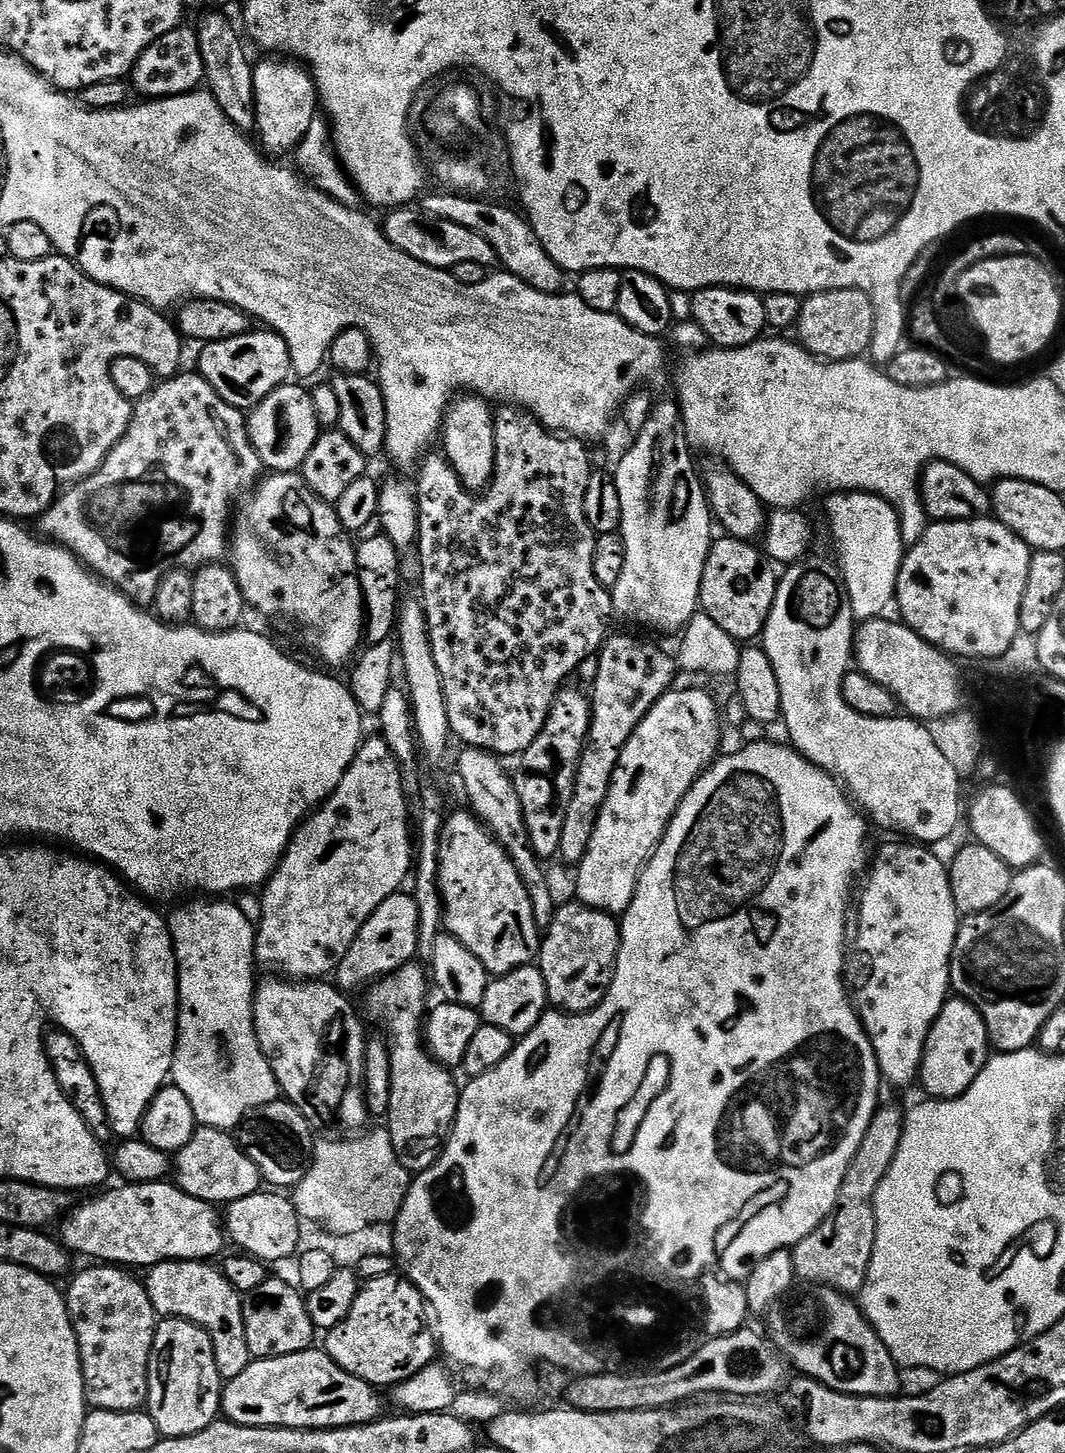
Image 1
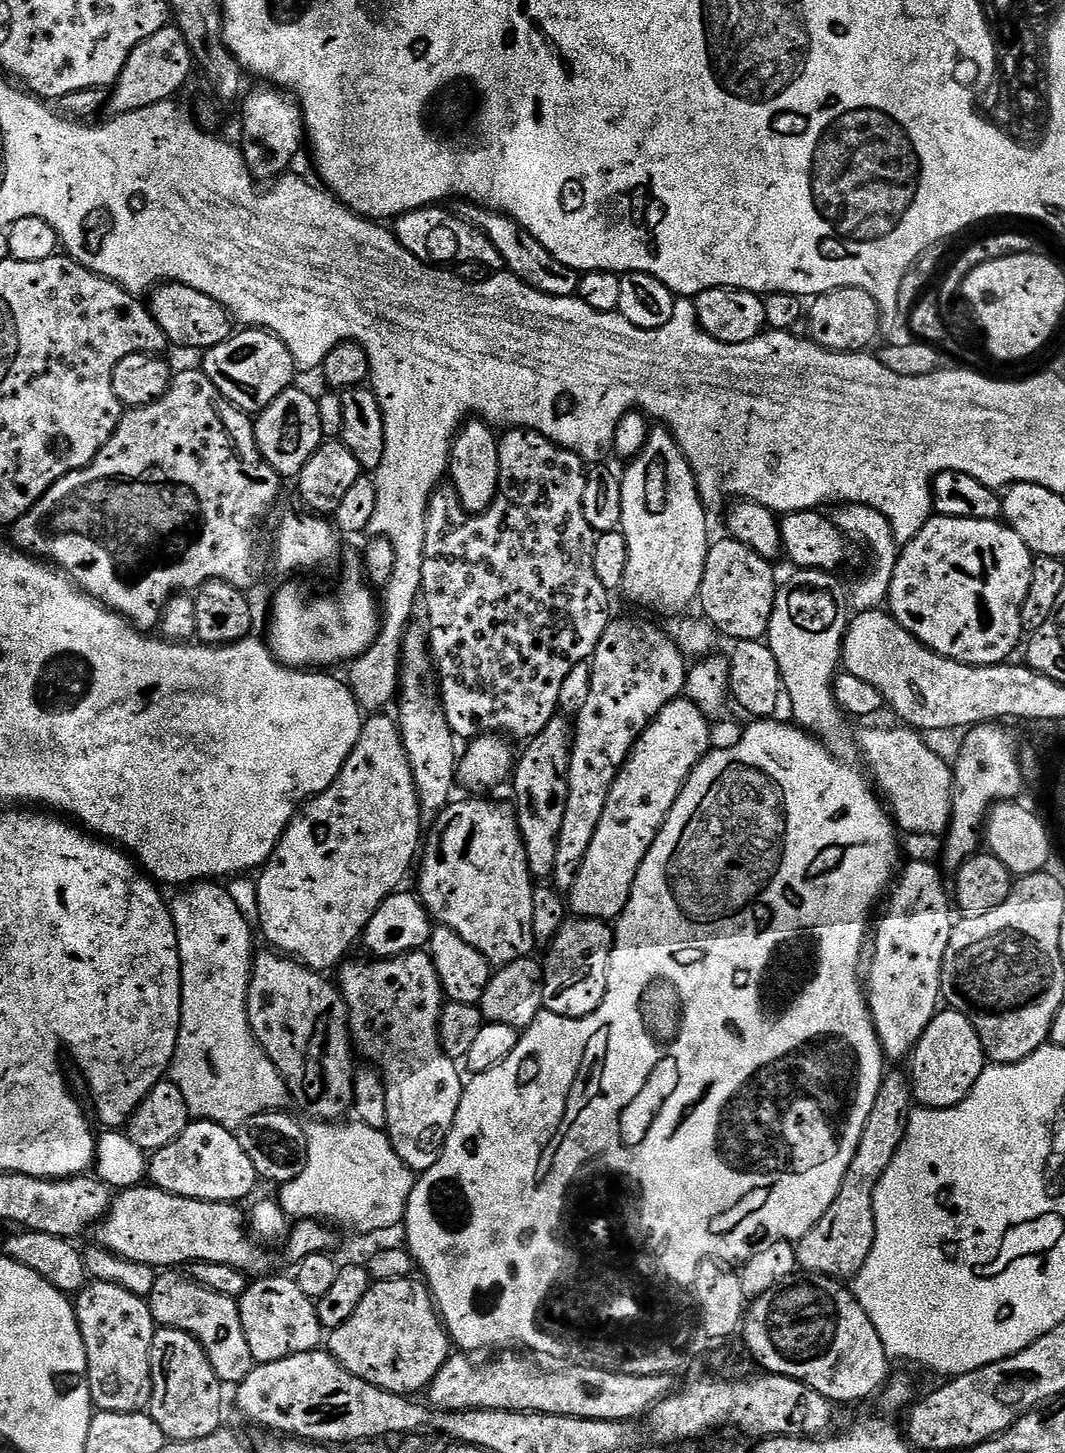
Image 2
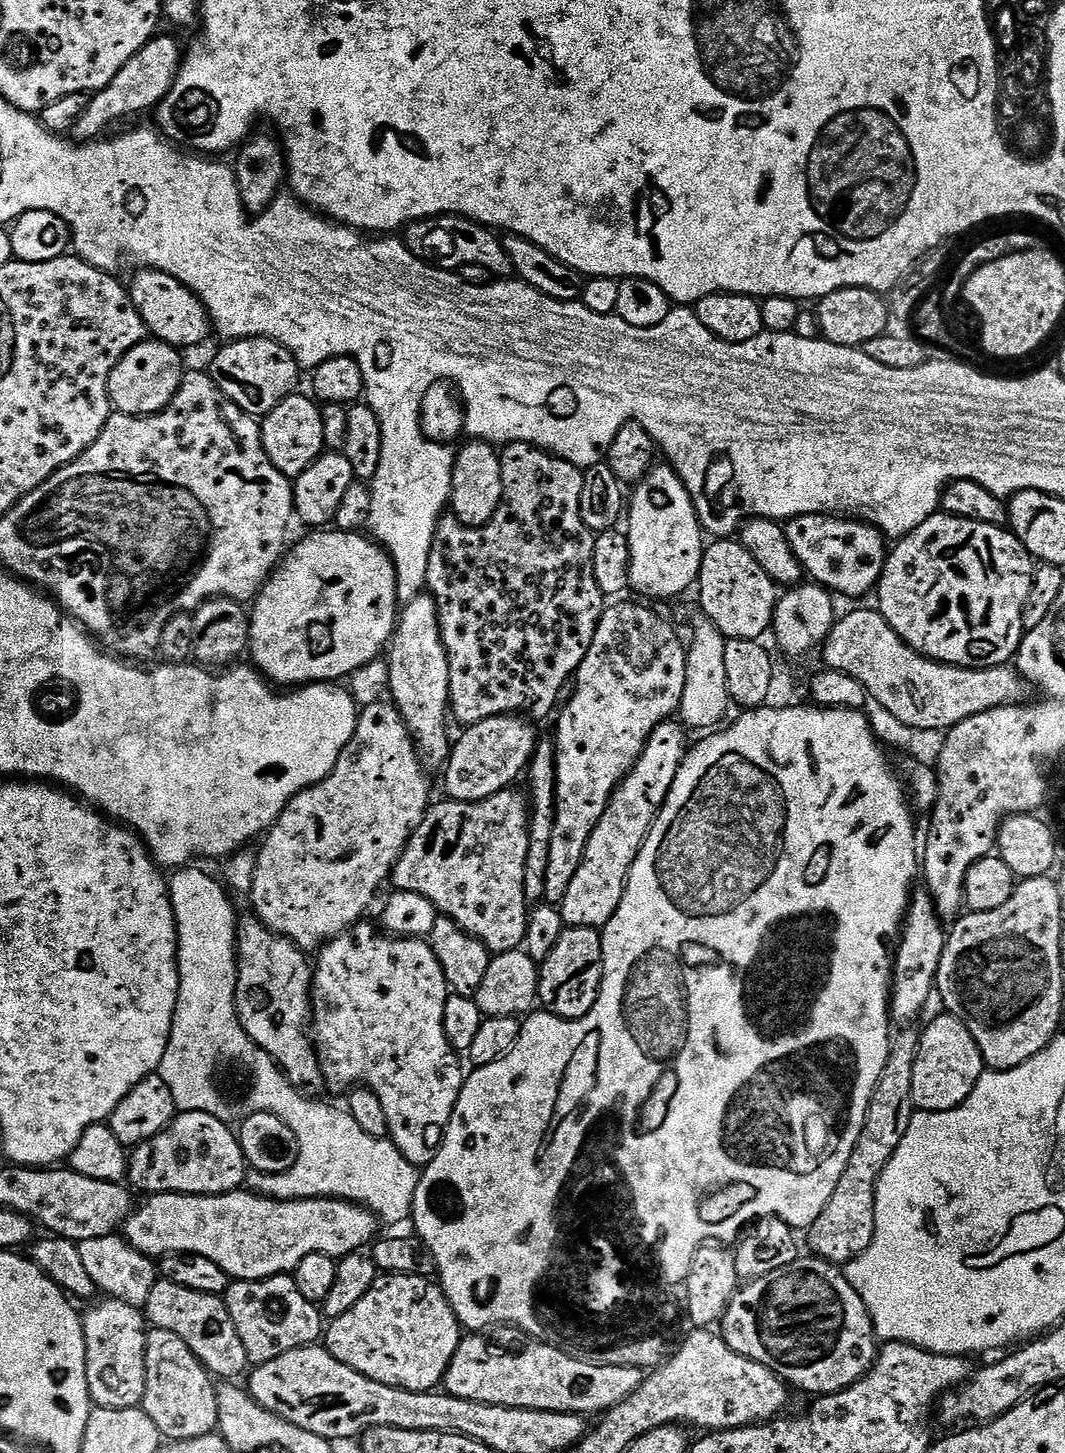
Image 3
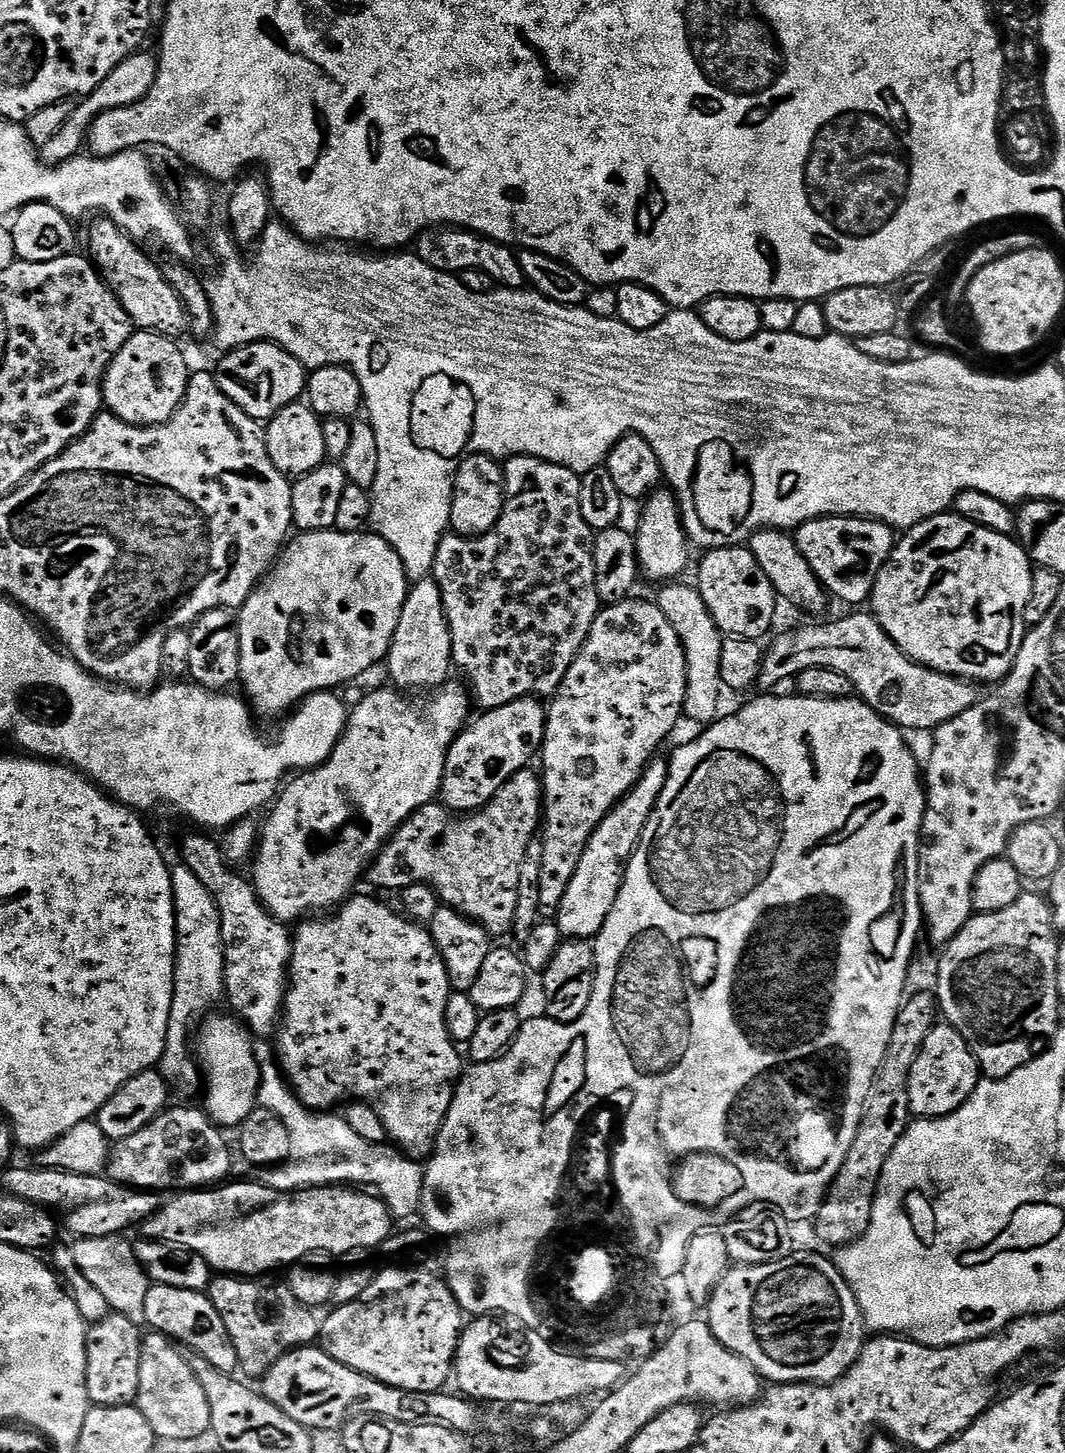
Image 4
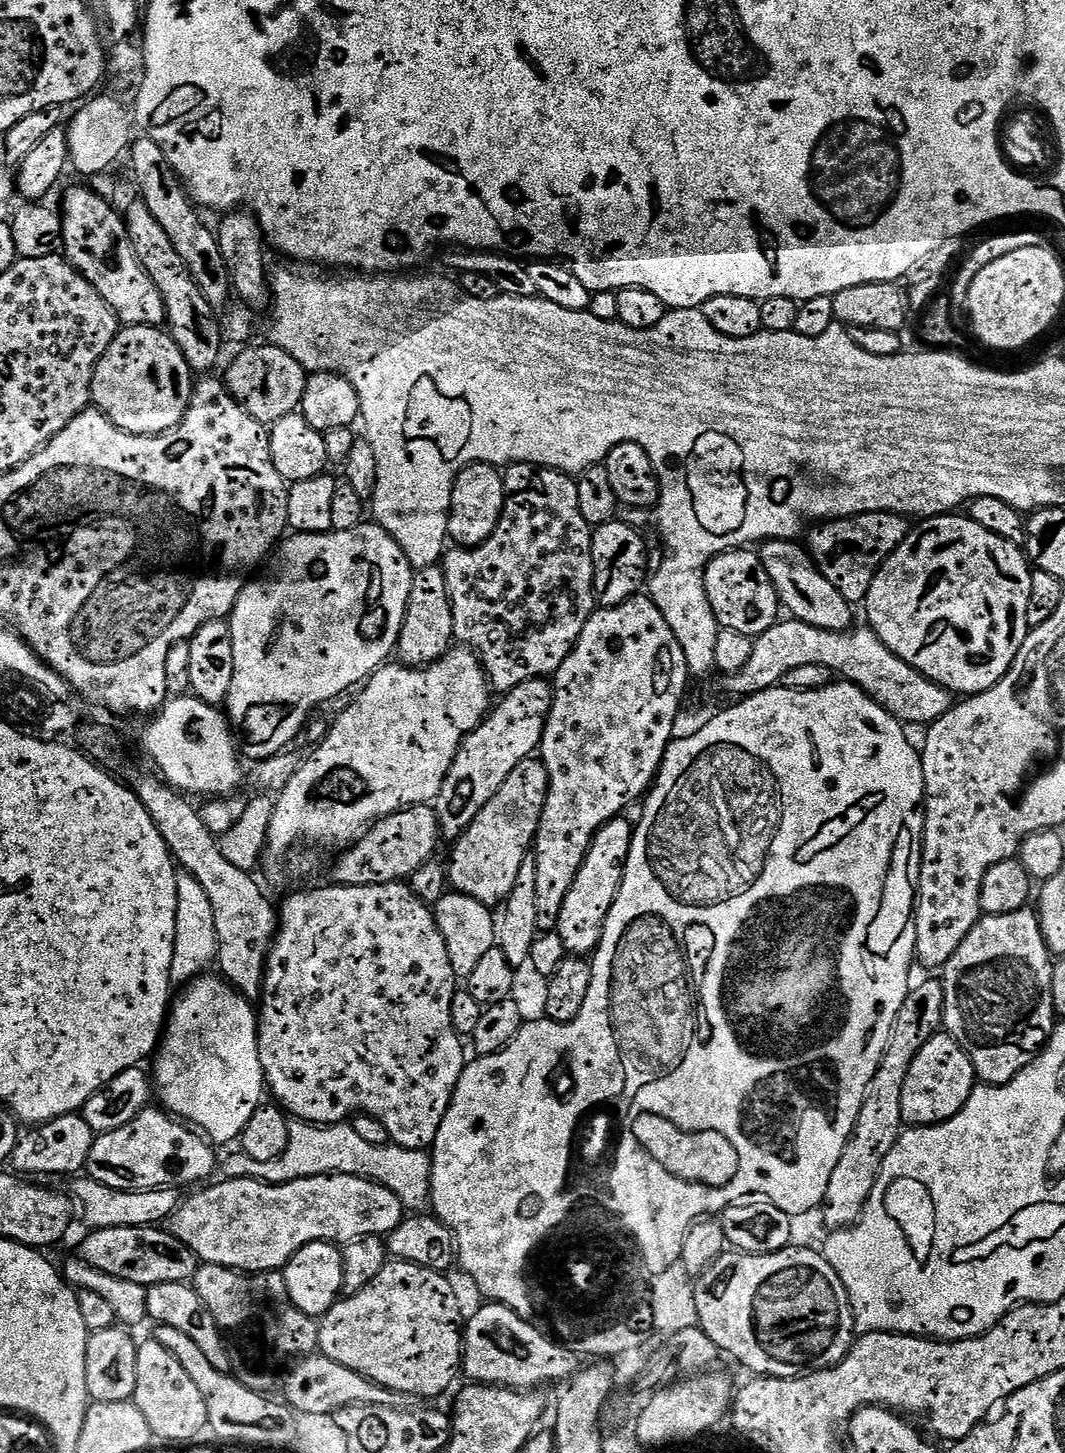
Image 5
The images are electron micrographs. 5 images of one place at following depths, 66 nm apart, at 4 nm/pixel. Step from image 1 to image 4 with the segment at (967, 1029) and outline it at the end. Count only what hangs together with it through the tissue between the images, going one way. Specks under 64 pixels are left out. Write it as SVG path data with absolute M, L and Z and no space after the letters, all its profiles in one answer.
M937 1023L930 1034L926 1034L926 1042L922 1042L922 1050L910 1070L908 1111L916 1118L948 1116L967 1102L981 1079L980 1064L974 1058L966 1038L962 1038L962 1034L958 1034L958 1030L954 1030L951 1024Z

